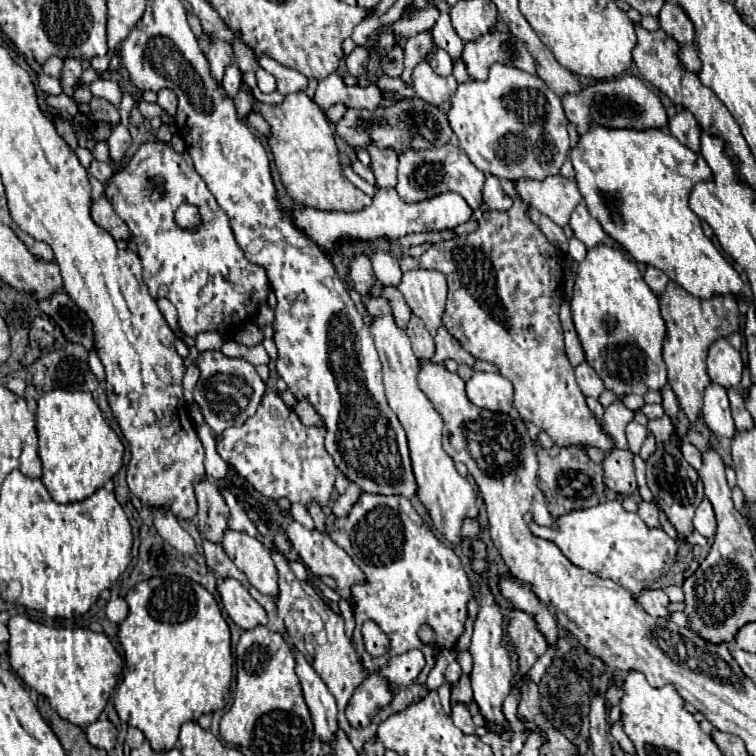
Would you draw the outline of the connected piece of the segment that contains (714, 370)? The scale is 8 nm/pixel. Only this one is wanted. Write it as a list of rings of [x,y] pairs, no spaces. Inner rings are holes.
[[[725,338],[711,344],[707,368],[711,382],[721,384],[725,388],[739,388],[743,374],[743,360],[741,354]]]

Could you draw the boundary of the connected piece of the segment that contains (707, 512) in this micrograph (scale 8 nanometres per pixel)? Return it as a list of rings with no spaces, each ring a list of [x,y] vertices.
[[[707,498],[697,506],[695,516],[693,516],[693,526],[705,538],[711,538],[715,534],[715,528],[717,528],[715,514],[713,514],[713,506],[711,506],[711,502]]]

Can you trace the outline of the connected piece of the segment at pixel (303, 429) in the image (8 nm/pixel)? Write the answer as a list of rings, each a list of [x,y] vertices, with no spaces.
[[[267,392],[255,416],[247,418],[243,426],[227,428],[215,438],[217,452],[265,498],[289,498],[291,502],[303,502],[307,508],[311,504],[327,506],[339,472],[333,458],[323,450],[327,430],[323,430],[323,426],[305,426],[299,416],[287,408],[279,392]]]

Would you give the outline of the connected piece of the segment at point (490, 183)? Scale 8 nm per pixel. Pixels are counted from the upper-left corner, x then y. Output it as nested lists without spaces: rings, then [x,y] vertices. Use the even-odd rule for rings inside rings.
[[[487,176],[487,182],[485,182],[485,202],[491,204],[493,210],[509,210],[513,205],[513,201],[512,198],[507,198],[507,196],[501,192],[499,178]]]

